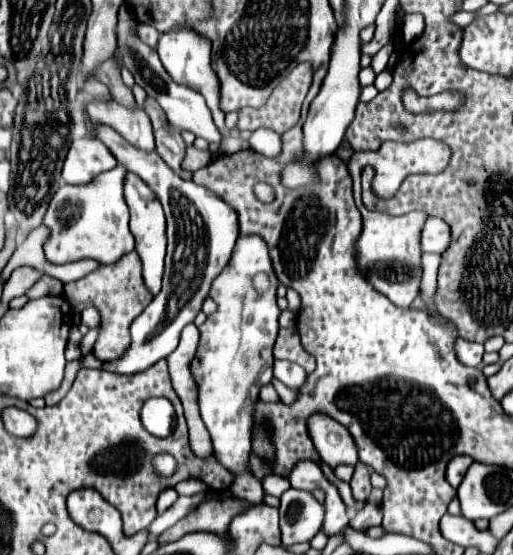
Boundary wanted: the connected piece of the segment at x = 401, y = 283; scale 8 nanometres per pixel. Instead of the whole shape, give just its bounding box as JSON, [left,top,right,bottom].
[347,151,428,307]

